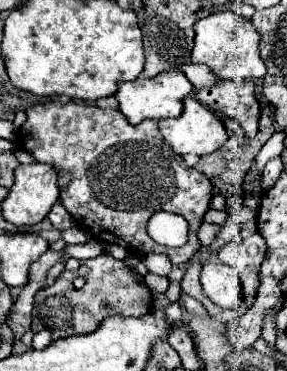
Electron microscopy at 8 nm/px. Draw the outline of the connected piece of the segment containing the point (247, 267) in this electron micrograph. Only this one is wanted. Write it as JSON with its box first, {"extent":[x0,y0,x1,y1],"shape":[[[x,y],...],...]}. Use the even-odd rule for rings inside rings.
{"extent":[218,233,266,305],"shape":[[[254,233],[248,239],[234,237],[218,251],[218,259],[238,271],[248,305],[252,305],[256,299],[256,291],[260,283],[258,271],[264,257],[266,257],[266,241],[258,233]]]}

